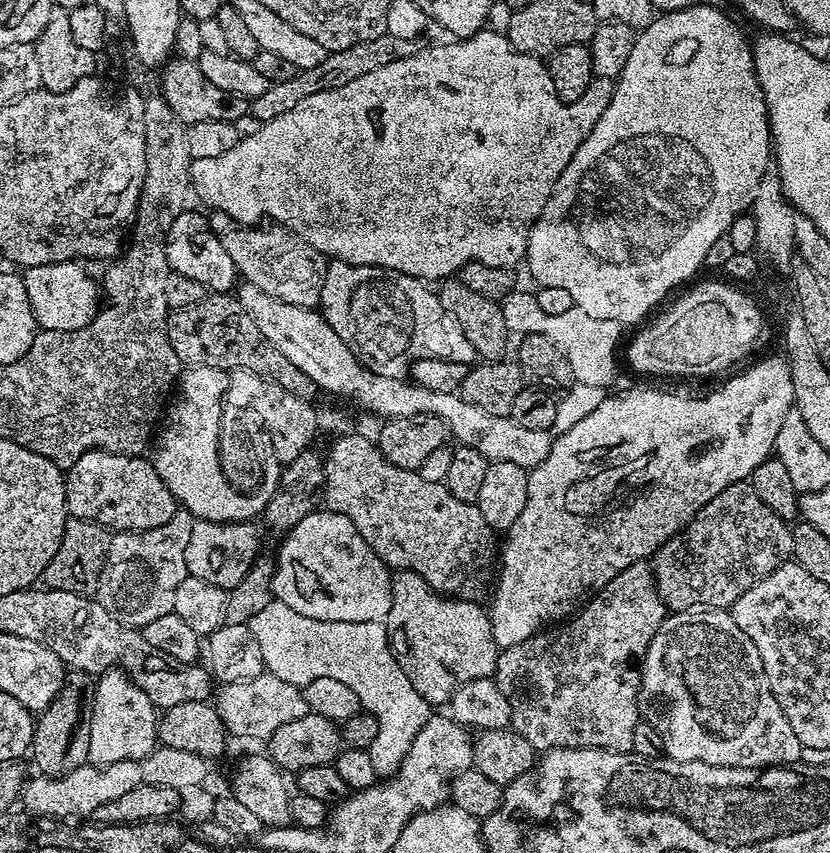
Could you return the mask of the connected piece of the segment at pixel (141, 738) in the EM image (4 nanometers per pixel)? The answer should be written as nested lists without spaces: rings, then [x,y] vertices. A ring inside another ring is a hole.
[[[119,667],[101,672],[90,693],[88,760],[97,766],[142,760],[158,747],[158,710],[144,691]],[[92,712],[92,717],[91,716]]]

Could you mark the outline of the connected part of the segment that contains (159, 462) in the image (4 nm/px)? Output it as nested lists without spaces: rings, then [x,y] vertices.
[[[185,367],[181,371],[174,398],[176,413],[169,418],[165,428],[163,425],[159,429],[150,456],[154,470],[158,470],[158,478],[166,482],[177,505],[196,520],[209,520],[215,524],[239,524],[251,521],[256,516],[255,505],[236,497],[217,468],[215,449],[219,438],[216,432],[220,429],[224,408],[222,401],[228,392],[229,381],[229,373],[223,368]]]

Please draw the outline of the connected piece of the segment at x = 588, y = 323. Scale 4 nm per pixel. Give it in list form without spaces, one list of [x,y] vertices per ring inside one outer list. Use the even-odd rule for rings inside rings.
[[[517,290],[503,300],[500,304],[502,318],[506,318],[506,326],[509,333],[523,338],[530,334],[542,334],[550,338],[564,351],[570,362],[572,379],[577,384],[586,386],[598,386],[605,390],[616,380],[616,351],[621,351],[620,332],[622,326],[613,320],[606,318],[590,318],[590,314],[583,312],[581,308],[573,306],[563,314],[546,314],[542,306],[538,306],[538,298],[531,291]]]

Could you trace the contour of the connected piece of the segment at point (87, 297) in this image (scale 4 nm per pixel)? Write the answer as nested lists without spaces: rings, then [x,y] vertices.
[[[67,260],[23,269],[26,294],[32,299],[36,323],[43,330],[82,330],[102,308],[102,288],[88,277],[87,267]]]

